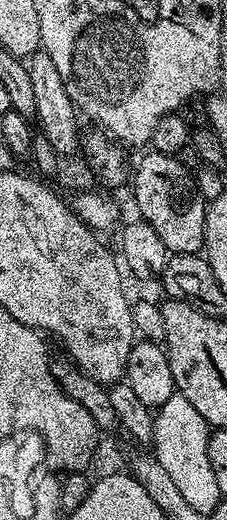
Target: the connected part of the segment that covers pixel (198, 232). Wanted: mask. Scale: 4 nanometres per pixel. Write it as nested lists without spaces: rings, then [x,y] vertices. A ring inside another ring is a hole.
[[[149,152],[138,162],[138,167],[133,167],[132,182],[134,178],[134,202],[138,205],[141,221],[146,222],[164,240],[167,251],[171,255],[197,255],[205,247],[206,233],[204,224],[206,223],[207,199],[202,197],[198,191],[198,184],[195,175],[184,164],[178,162],[173,154],[159,154]]]

